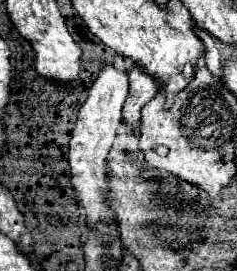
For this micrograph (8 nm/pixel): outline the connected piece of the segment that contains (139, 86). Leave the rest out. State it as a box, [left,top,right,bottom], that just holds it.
[122,68,158,134]

